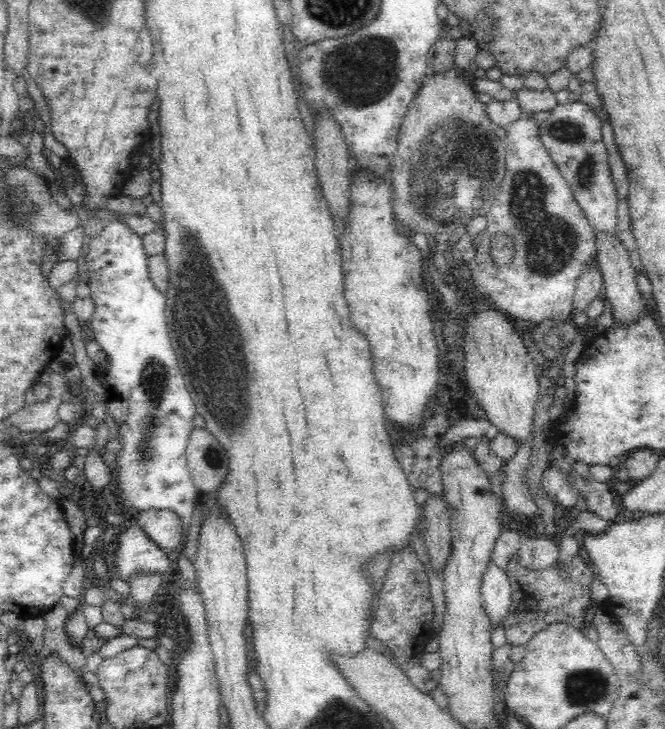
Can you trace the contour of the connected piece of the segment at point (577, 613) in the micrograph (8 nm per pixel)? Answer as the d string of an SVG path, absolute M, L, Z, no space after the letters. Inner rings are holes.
M518 551L508 564L507 577L511 584L511 606L508 616L504 618L503 627L506 631L506 643L511 646L526 644L539 630L550 623L565 622L572 627L584 630L584 611L592 603L590 585L596 573L590 569L585 559L576 555L566 567L560 567L557 562L552 567L542 571L532 571L520 567ZM558 568L567 568L558 571Z

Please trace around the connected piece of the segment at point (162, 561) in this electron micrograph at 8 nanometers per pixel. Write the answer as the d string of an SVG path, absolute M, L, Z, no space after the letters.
M135 522L118 530L119 545L115 552L116 573L121 580L128 580L137 573L167 574L173 563L165 550L158 548Z

